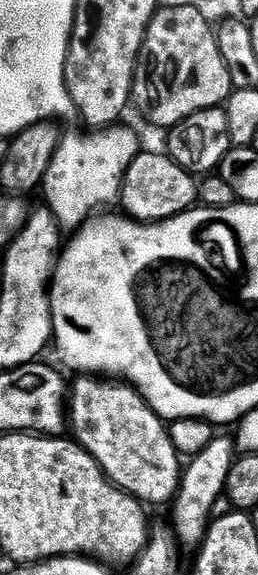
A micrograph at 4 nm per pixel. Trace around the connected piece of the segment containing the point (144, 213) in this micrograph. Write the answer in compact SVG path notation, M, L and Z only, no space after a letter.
M141 151L134 159L134 163L130 163L124 176L119 204L124 205L123 212L133 221L145 223L165 221L168 217L176 217L197 204L197 178L178 163L174 163L171 157L160 153Z

